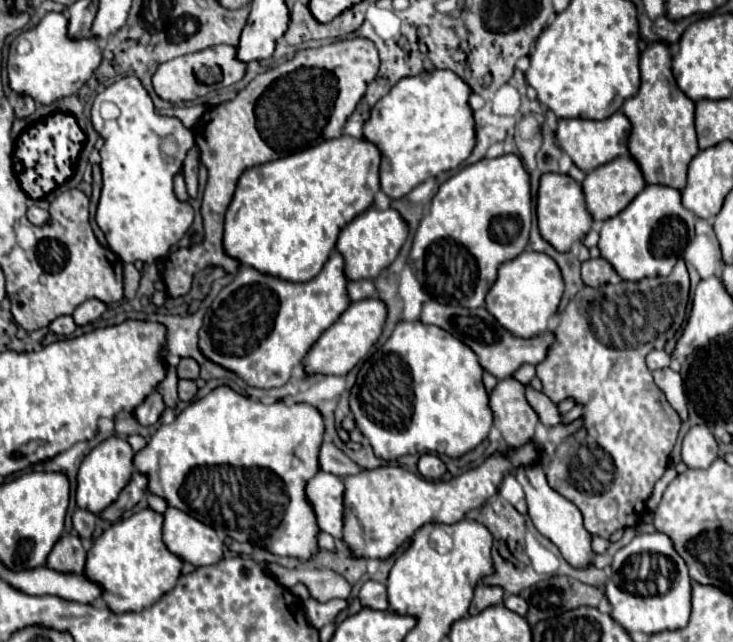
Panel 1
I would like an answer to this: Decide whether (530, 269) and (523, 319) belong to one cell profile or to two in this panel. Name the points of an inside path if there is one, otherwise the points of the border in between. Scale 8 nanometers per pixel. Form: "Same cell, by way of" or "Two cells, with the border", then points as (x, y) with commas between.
Same cell, by way of (520, 304)

